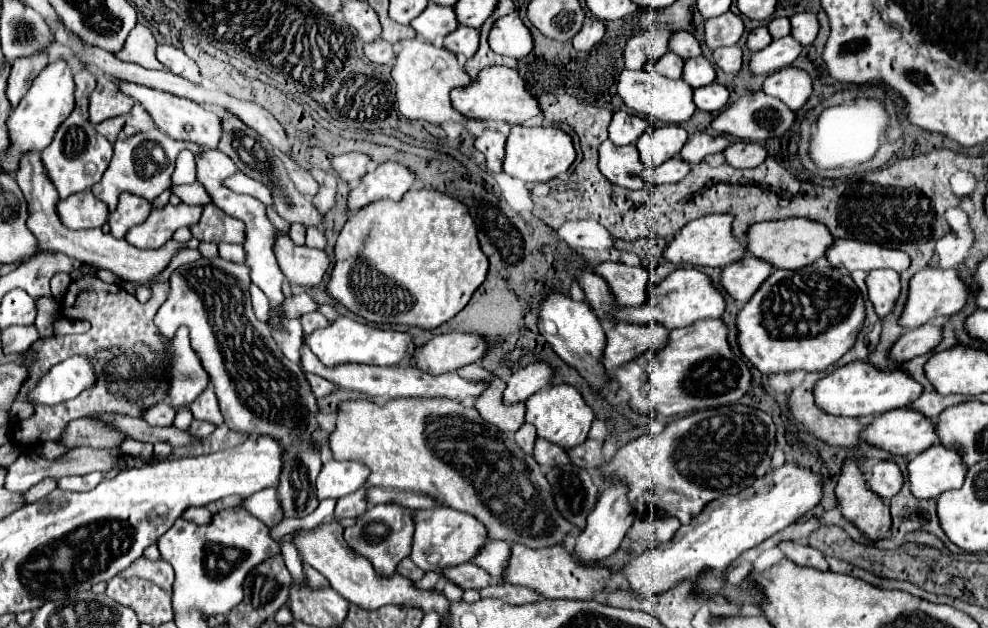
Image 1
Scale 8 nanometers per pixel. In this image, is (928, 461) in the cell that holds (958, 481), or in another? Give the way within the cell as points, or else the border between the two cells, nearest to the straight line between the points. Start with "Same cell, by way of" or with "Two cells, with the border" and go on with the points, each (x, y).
Same cell, by way of (927, 462)

